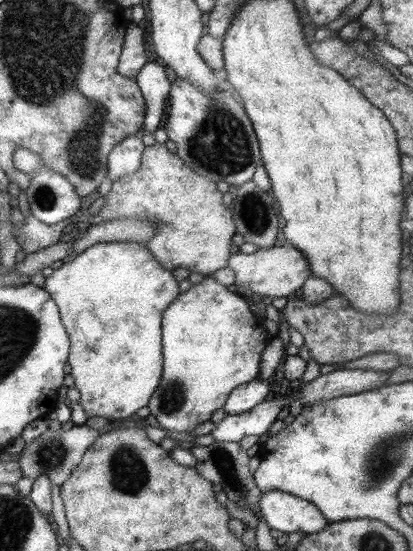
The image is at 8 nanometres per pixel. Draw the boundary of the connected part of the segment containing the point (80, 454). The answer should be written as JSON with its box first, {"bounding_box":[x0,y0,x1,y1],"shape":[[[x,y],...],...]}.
{"bounding_box":[19,424,102,486],"shape":[[[85,424],[75,425],[72,429],[64,431],[62,429],[53,431],[48,428],[40,437],[27,442],[20,453],[19,465],[22,477],[29,477],[36,480],[38,475],[44,474],[52,480],[53,486],[64,483],[84,457],[90,445],[100,437],[102,430],[92,429]]]}

